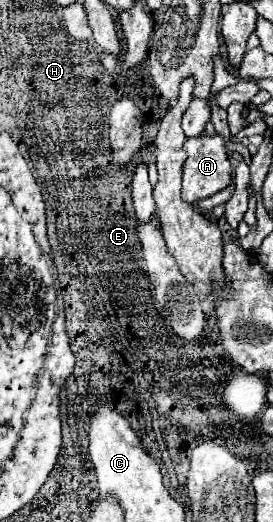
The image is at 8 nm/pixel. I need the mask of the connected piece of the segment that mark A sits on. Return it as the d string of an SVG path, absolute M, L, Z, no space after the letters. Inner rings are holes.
M199 135L193 139L185 141L185 151L187 151L187 161L183 165L183 199L187 203L195 203L203 197L211 197L217 191L225 189L231 183L231 161L225 149L225 141L221 135Z

